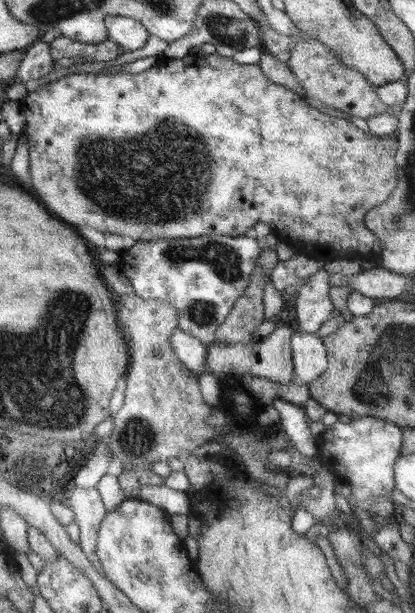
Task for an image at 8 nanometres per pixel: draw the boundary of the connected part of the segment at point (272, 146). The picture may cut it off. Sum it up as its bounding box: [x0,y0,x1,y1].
[20,53,398,261]

